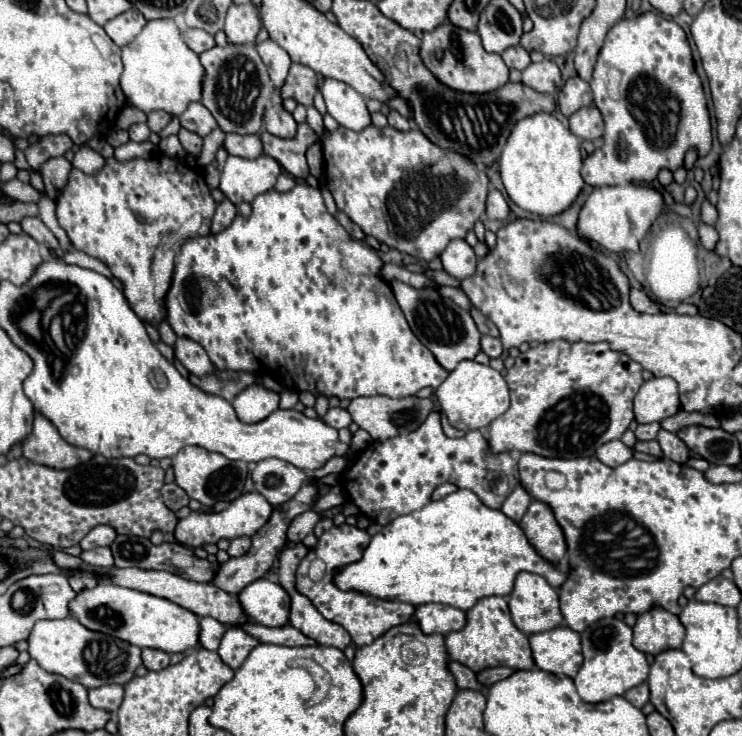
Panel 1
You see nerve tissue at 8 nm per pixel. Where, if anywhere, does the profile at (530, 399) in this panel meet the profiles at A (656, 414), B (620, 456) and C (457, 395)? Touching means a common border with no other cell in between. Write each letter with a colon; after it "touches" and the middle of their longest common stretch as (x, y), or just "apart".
A: touches (633, 400)
B: touches (604, 443)
C: touches (509, 404)

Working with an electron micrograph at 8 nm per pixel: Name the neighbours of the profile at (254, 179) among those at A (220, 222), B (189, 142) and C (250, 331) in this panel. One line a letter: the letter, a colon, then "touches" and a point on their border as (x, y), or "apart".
A: touches (231, 201)
B: apart
C: touches (261, 193)

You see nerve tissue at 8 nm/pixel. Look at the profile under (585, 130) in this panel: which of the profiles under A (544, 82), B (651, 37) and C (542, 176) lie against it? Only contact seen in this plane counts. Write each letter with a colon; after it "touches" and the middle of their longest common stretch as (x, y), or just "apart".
A: apart
B: touches (601, 117)
C: touches (575, 134)

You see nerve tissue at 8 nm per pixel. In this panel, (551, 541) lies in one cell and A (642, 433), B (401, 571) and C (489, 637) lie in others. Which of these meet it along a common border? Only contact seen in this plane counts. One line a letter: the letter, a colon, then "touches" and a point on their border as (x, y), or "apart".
A: apart
B: touches (535, 547)
C: apart

